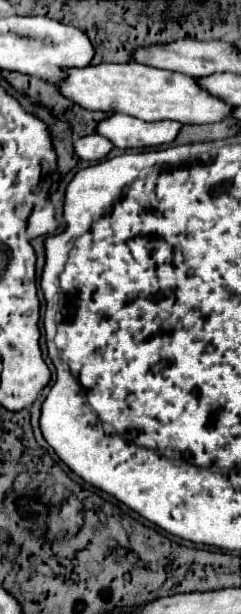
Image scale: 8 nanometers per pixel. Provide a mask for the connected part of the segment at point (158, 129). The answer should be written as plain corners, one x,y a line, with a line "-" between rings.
113,114
99,122
97,134
109,138
117,148
153,148
171,144
181,130
181,122
145,122
125,114

